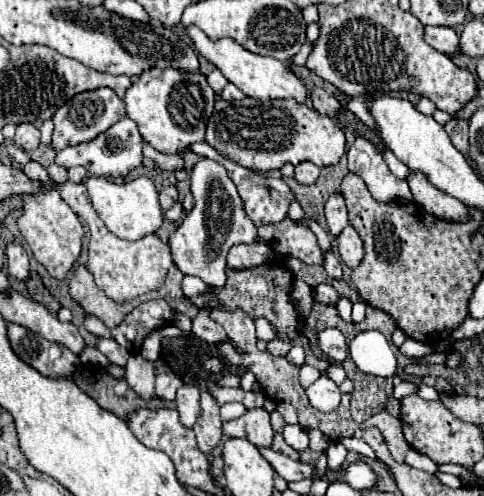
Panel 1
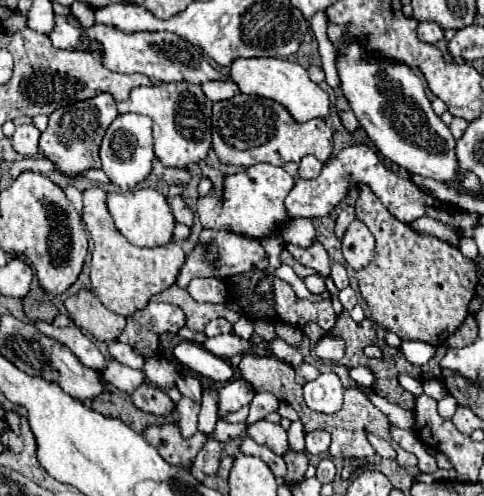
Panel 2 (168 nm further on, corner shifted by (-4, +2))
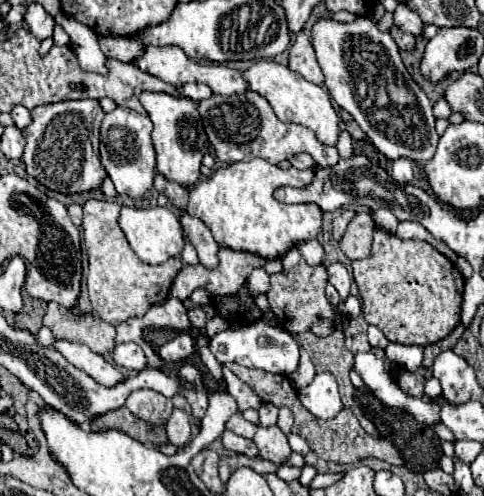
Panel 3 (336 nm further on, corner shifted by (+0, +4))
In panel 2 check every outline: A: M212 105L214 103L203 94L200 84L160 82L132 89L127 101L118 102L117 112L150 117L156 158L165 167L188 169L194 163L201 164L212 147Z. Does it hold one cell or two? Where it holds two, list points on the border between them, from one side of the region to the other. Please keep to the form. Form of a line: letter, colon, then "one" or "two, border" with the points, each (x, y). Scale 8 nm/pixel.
A: one

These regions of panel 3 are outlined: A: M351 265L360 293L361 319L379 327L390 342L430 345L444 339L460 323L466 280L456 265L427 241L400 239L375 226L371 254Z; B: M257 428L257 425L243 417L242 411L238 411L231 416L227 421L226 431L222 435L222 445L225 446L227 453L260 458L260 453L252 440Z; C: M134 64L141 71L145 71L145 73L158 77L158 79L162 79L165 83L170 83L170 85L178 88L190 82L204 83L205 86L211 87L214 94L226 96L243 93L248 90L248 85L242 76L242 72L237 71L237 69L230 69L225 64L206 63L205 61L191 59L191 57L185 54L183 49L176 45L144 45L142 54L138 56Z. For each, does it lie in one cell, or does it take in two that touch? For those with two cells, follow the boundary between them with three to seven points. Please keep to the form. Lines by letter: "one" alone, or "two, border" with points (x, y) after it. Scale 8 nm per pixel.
A: one
B: two, border (226, 430), (232, 430), (251, 439)
C: one

